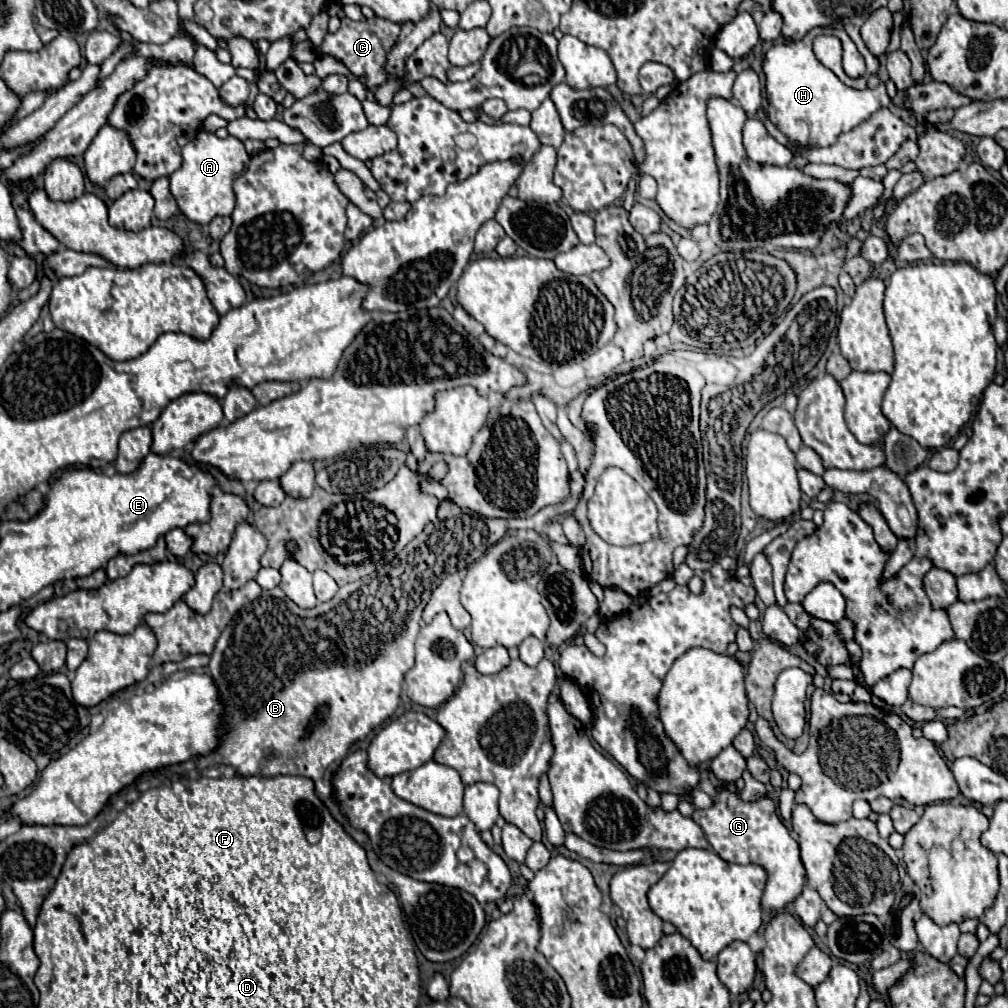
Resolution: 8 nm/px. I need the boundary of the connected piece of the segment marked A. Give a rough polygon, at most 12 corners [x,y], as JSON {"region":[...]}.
{"region":[[202,130],[170,174],[180,212],[202,226],[230,216],[250,162],[234,136]]}

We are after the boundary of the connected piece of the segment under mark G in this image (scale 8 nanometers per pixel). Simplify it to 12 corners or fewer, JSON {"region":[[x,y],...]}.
{"region":[[728,788],[694,810],[714,852],[758,864],[762,910],[804,888],[798,842],[766,796],[742,802]]}

